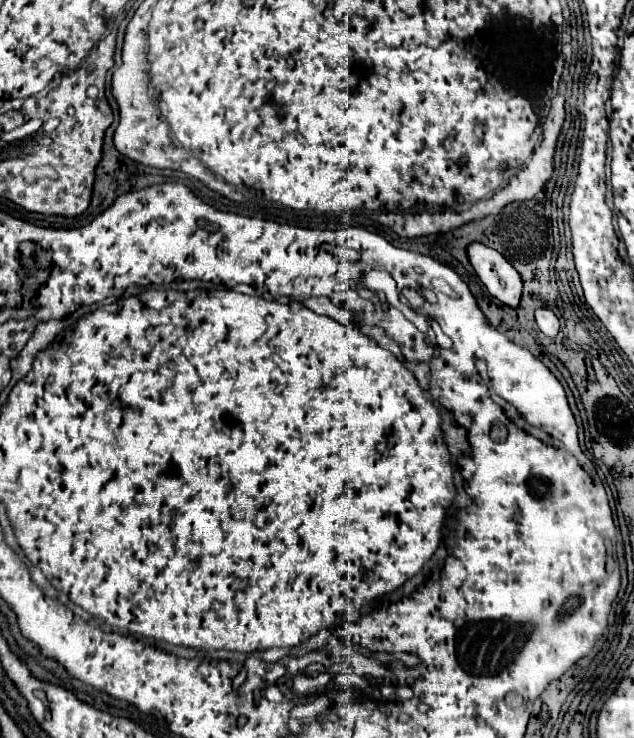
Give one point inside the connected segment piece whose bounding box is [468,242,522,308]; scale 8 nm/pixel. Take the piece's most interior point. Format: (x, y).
(497, 274)

